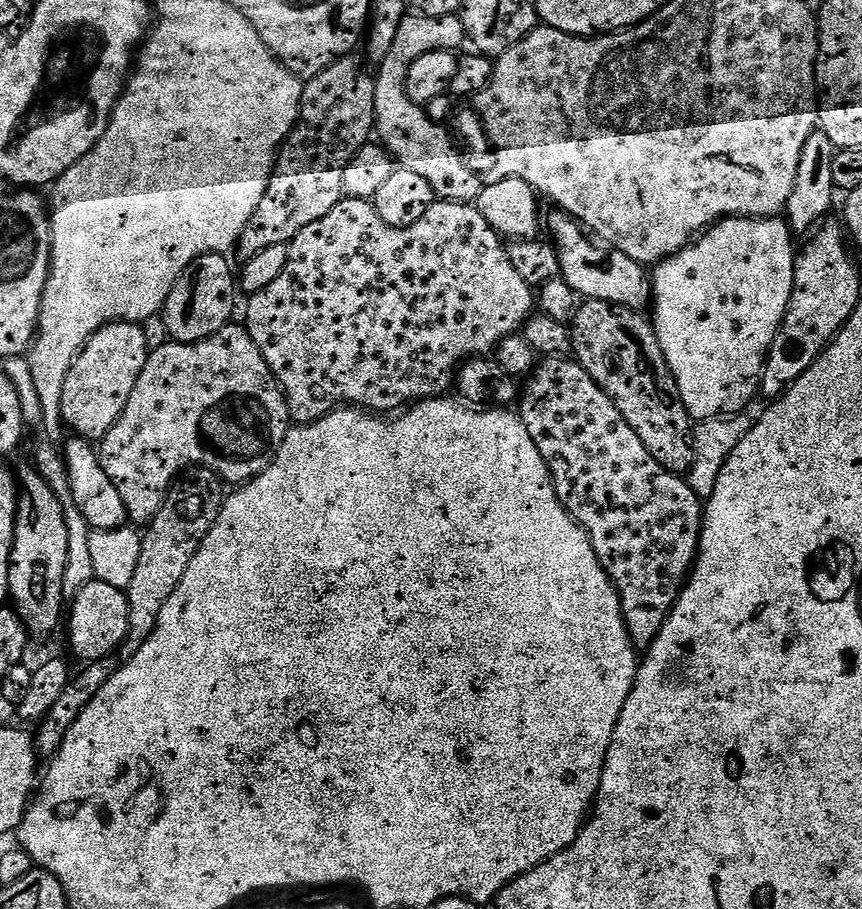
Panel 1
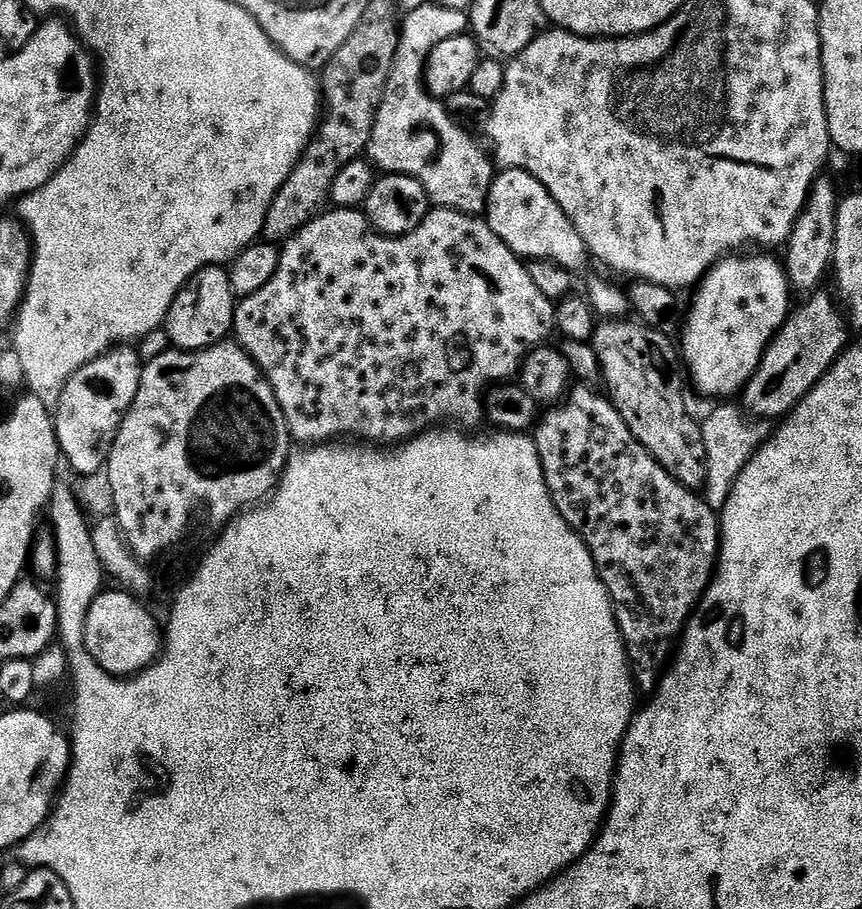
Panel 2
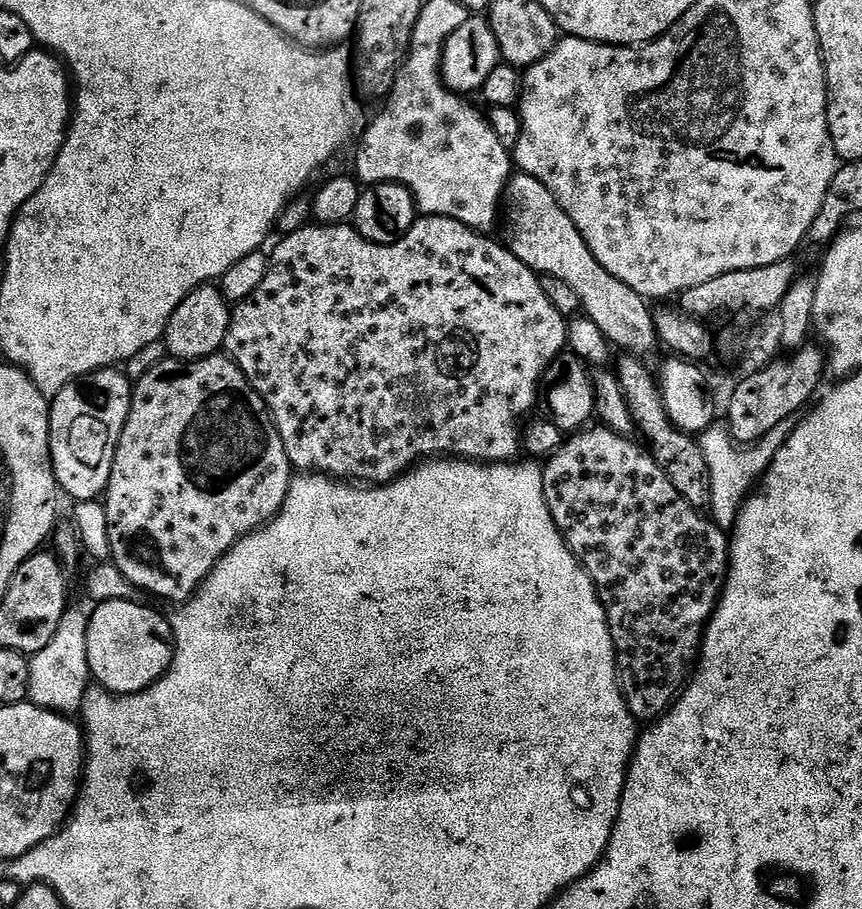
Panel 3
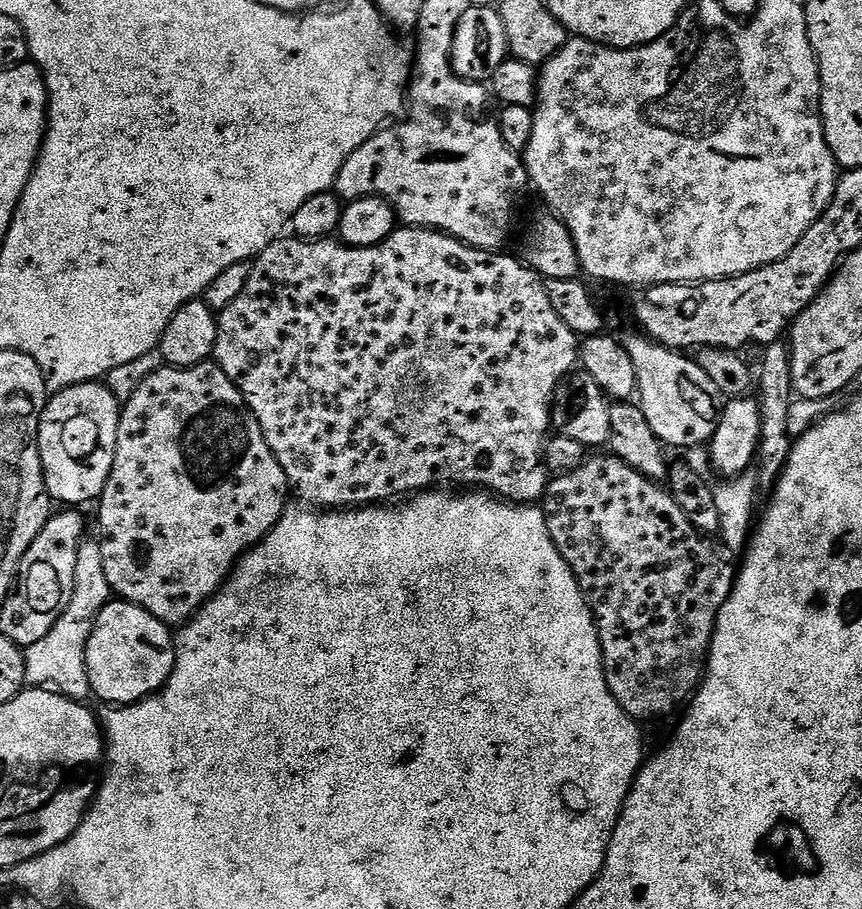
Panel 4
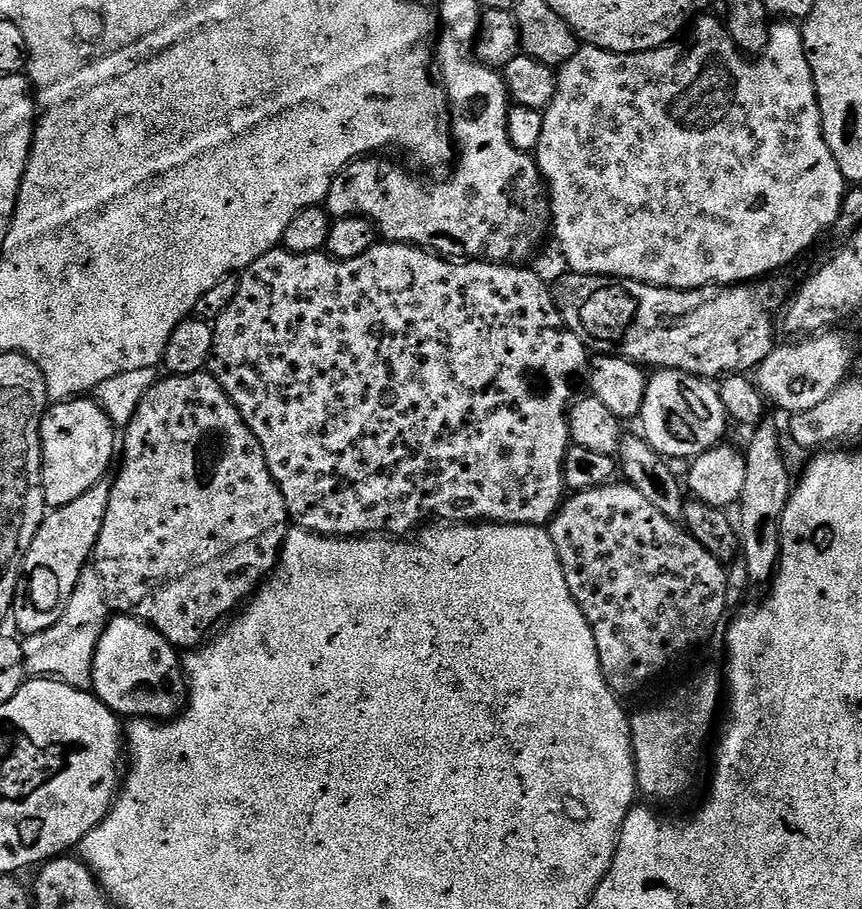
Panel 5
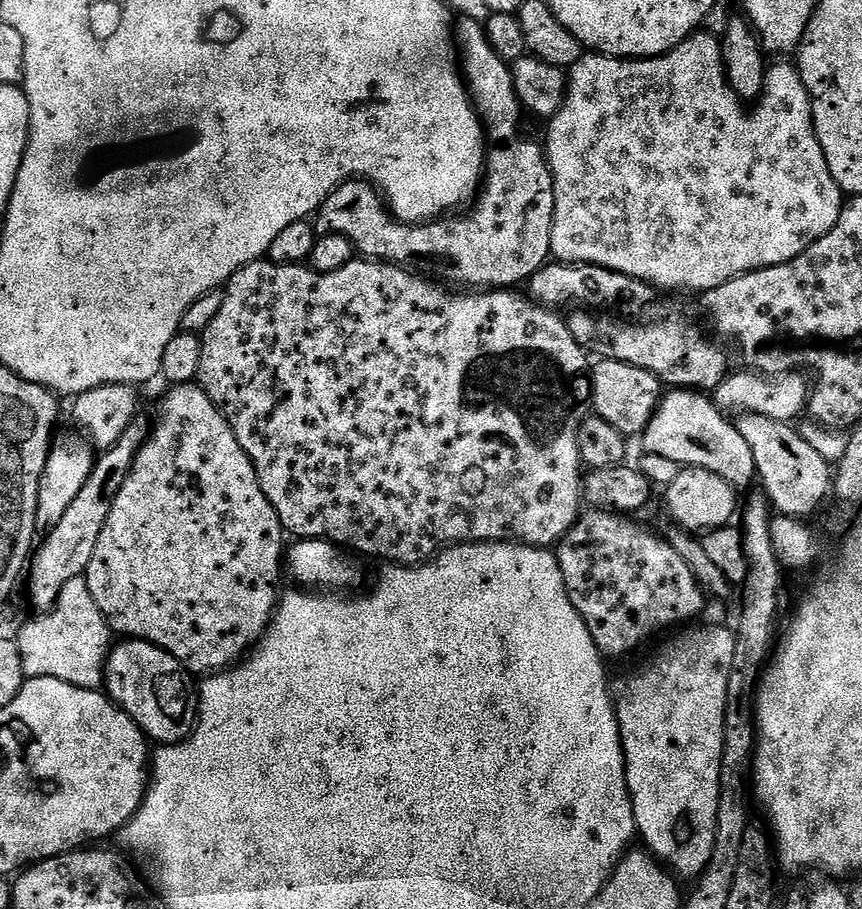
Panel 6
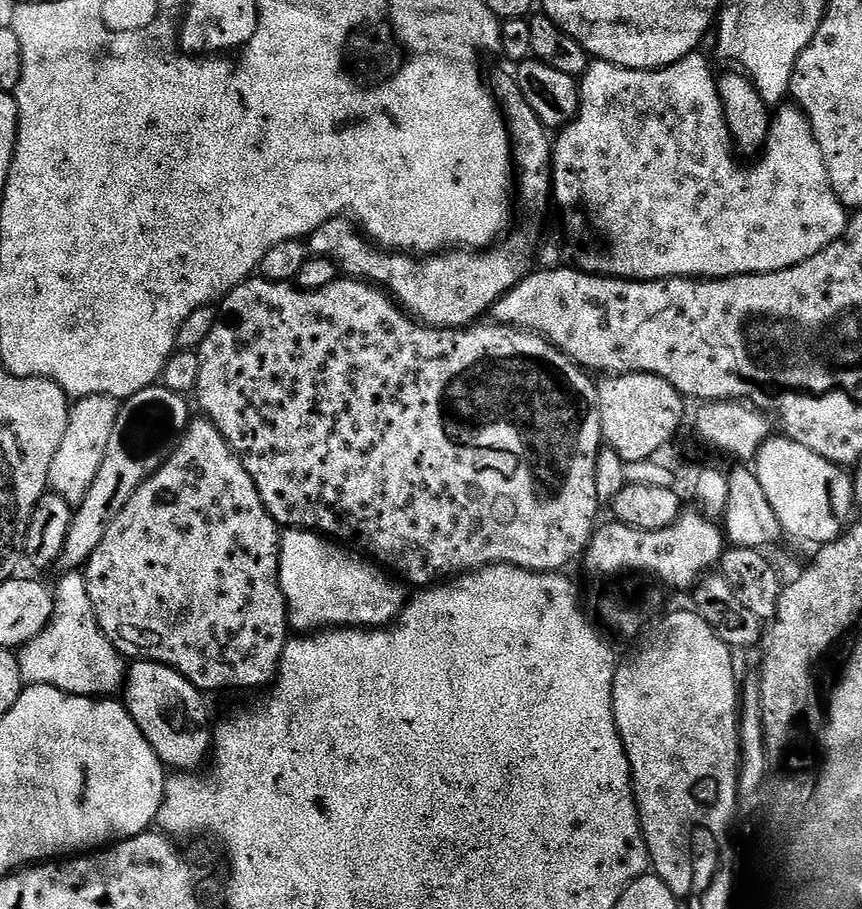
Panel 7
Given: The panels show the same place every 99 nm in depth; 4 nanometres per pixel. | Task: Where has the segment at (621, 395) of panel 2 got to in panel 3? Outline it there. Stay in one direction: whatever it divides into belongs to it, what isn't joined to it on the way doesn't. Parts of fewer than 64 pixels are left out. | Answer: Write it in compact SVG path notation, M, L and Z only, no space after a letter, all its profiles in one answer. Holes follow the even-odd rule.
M624 354L621 357L620 368L615 369L615 374L626 394L626 402L630 406L630 414L634 418L639 435L644 435L652 443L650 455L656 459L660 469L670 478L670 482L674 482L674 490L678 490L678 494L682 494L686 502L690 502L695 508L707 509L711 502L710 471L697 437L672 424L653 369L651 372L640 361L643 359L635 355Z

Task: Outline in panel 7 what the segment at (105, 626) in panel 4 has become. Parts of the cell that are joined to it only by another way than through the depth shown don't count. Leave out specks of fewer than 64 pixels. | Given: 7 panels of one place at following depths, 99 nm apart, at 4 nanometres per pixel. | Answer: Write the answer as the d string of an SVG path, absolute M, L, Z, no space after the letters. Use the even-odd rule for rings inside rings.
M140 658L135 661L136 664L127 669L126 672L126 683L122 688L122 703L125 708L127 708L128 712L134 718L134 722L138 726L138 730L142 730L142 734L146 738L146 742L150 742L150 746L154 746L154 754L158 754L158 758L172 770L196 770L201 767L200 763L203 762L204 759L209 759L210 749L214 744L214 736L210 731L210 724L208 728L208 712L204 709L204 700L205 697L202 695L199 688L196 688L192 683L190 683L182 674L178 674L178 670L174 670L170 667L169 664L159 664L156 660L150 660L147 658Z

